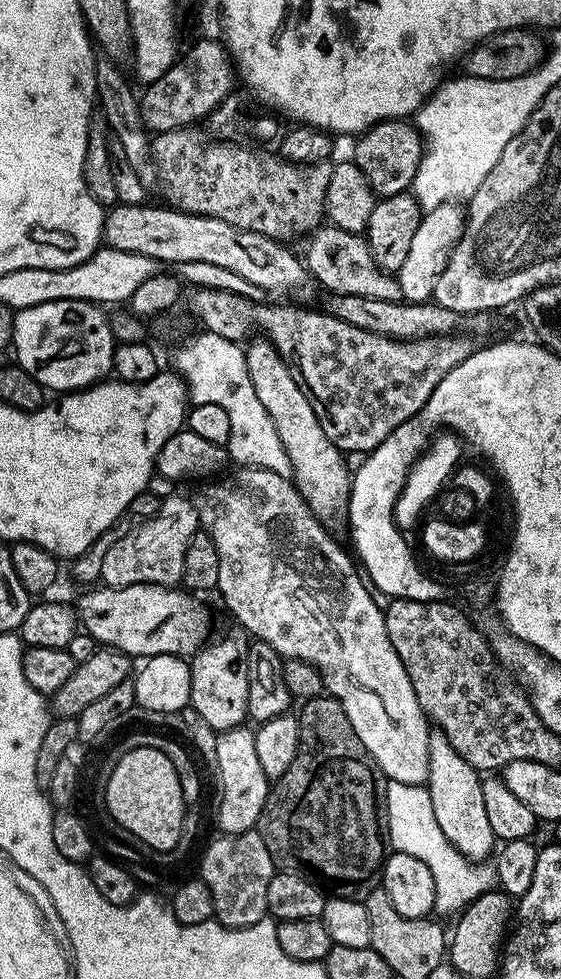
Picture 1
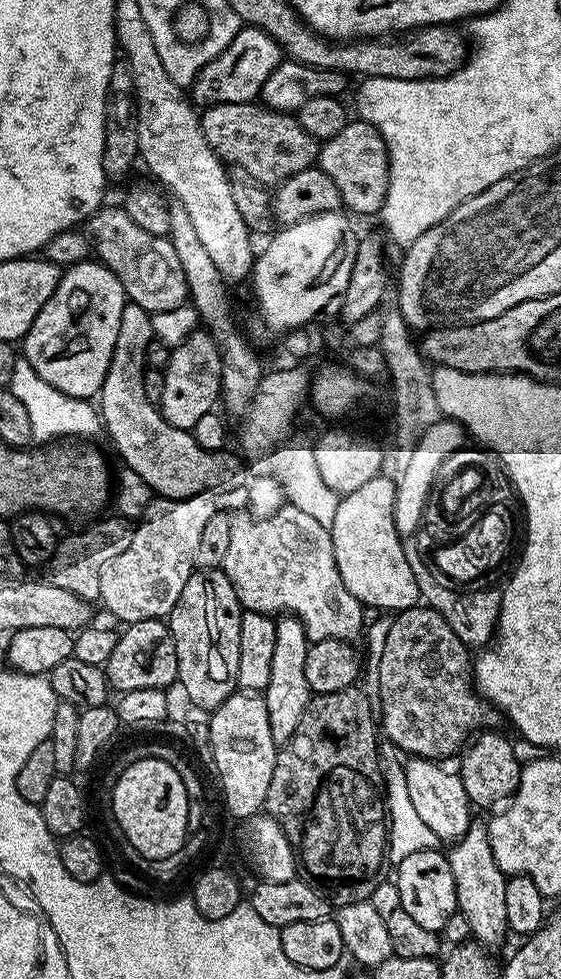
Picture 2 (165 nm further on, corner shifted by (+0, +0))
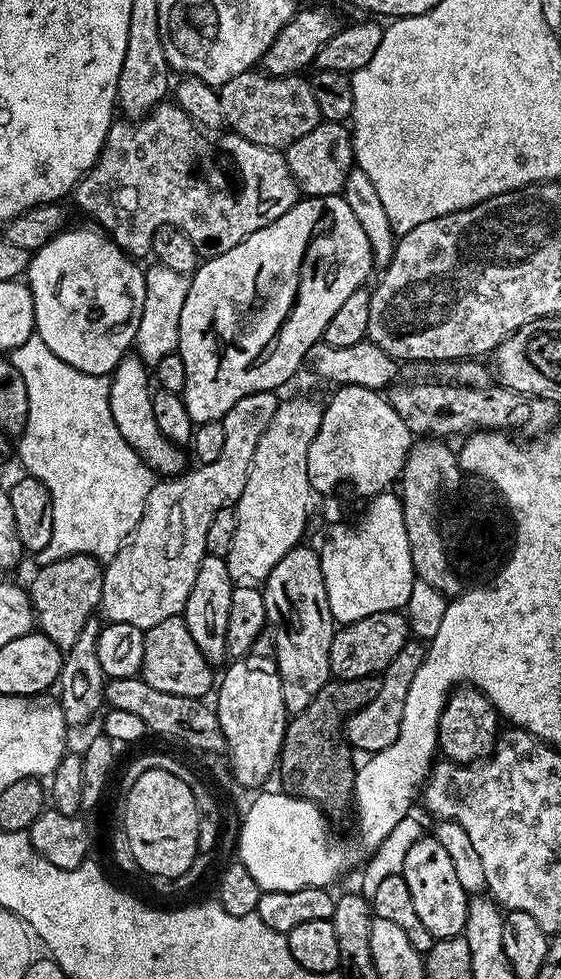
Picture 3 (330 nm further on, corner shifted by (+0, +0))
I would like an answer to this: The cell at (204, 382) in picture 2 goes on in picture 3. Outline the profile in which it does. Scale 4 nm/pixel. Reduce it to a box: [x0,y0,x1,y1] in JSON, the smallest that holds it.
[178,194,374,425]

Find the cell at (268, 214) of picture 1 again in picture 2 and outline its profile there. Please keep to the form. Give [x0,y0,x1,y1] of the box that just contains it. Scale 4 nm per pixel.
[200,102,318,186]

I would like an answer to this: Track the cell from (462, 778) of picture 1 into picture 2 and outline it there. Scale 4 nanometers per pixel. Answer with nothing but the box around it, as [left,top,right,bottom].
[447,822,509,946]

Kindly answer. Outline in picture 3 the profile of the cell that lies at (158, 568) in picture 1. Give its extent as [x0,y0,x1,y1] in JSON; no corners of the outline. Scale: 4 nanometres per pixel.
[100,391,280,629]

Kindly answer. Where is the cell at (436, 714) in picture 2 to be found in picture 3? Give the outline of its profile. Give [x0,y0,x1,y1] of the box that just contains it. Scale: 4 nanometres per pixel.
[342,642,425,754]

